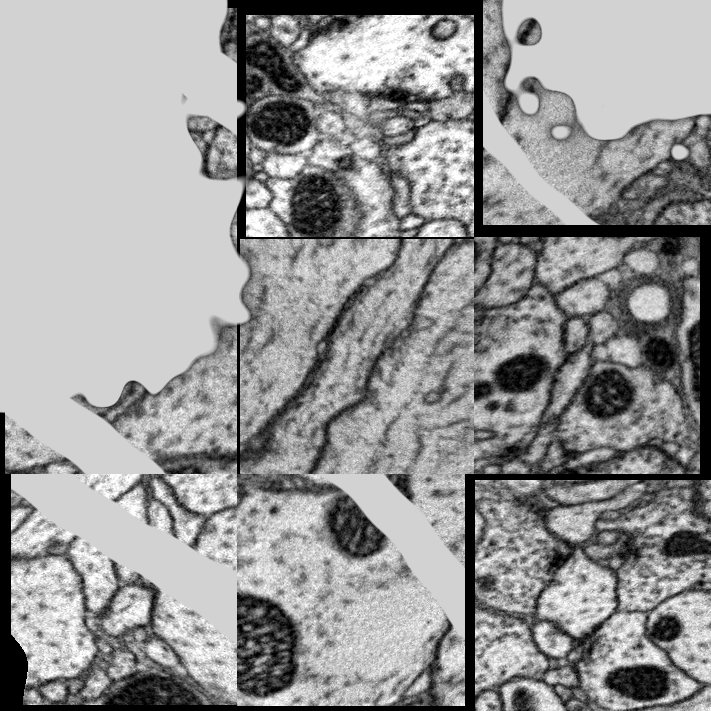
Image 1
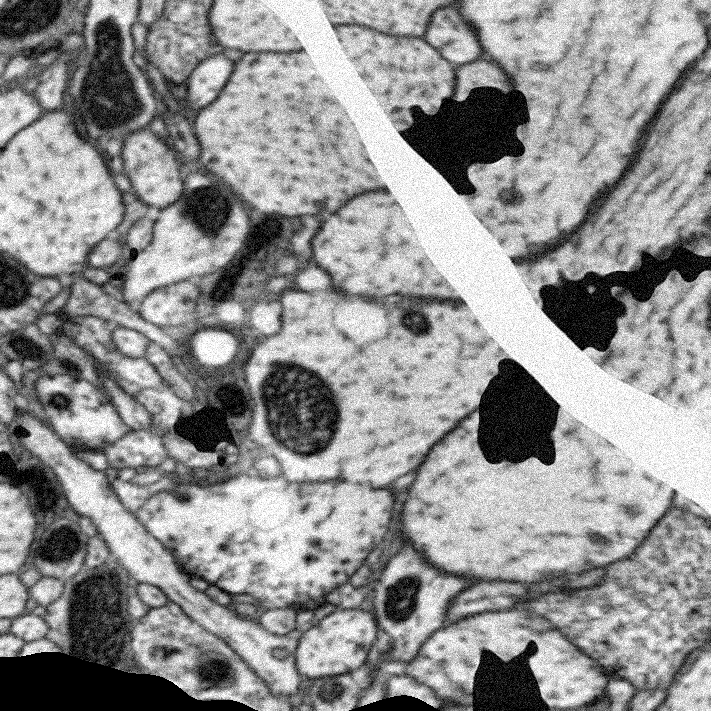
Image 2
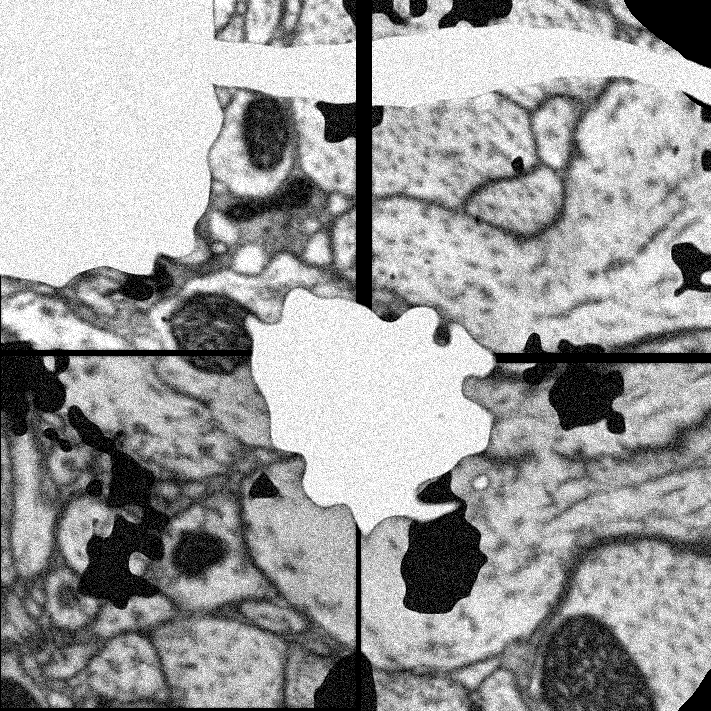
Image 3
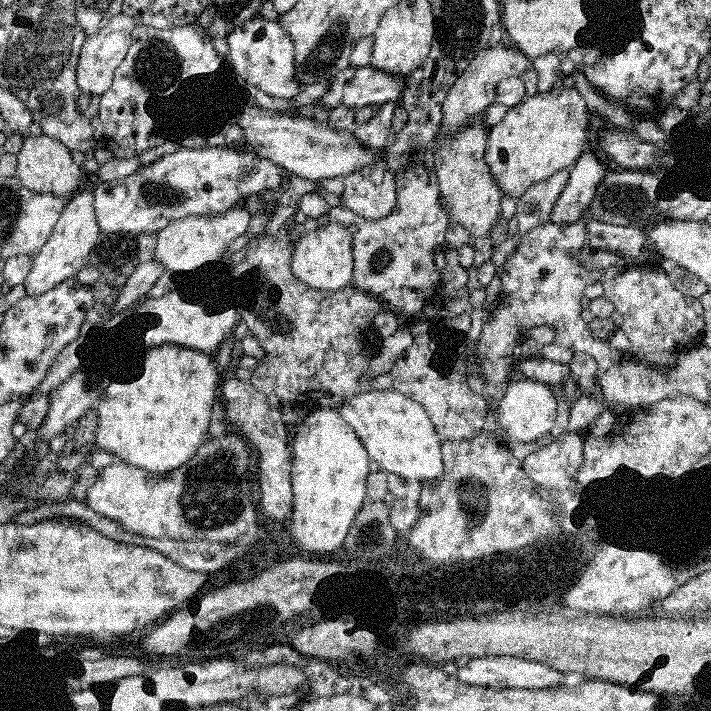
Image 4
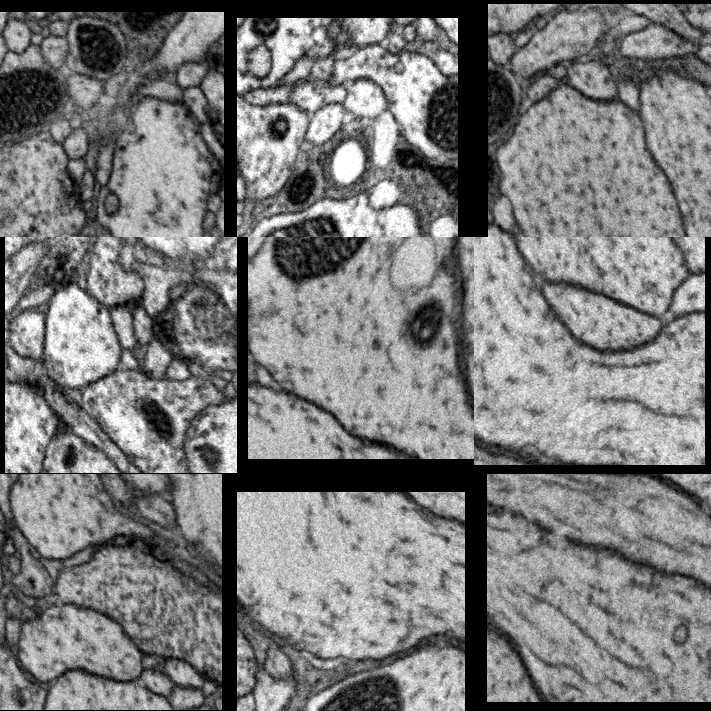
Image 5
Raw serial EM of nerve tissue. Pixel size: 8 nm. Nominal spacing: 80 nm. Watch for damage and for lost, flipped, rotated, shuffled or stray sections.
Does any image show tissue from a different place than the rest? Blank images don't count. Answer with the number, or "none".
4

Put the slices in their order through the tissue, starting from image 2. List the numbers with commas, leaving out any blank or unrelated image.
2, 3, 5, 1

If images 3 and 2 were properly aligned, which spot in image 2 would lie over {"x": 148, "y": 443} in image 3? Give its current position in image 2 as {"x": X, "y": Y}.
{"x": 328, "y": 552}

